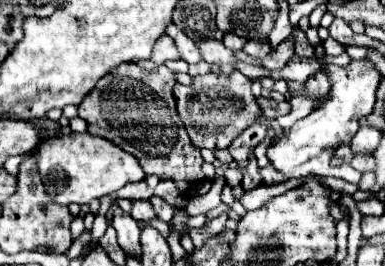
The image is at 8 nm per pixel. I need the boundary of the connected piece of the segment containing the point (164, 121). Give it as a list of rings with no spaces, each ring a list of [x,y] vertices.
[[[135,63],[119,65],[119,69],[113,69],[111,73],[107,73],[107,77],[99,79],[95,89],[87,93],[87,97],[79,105],[79,117],[89,123],[87,131],[91,135],[115,141],[115,145],[119,145],[139,161],[143,171],[155,173],[163,181],[169,179],[179,187],[181,193],[187,193],[193,183],[203,181],[205,175],[201,171],[203,157],[191,141],[179,141],[179,145],[171,145],[171,137],[189,137],[185,127],[177,127],[177,107],[173,97],[175,85],[175,73],[167,67],[145,71]]]

